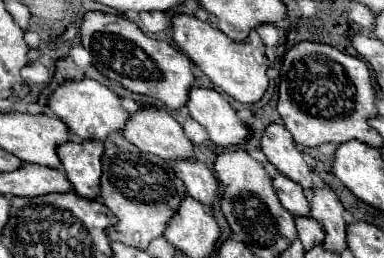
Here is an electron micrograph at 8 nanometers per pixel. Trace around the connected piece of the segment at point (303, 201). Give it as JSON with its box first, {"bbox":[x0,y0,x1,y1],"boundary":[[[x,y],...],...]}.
{"bbox":[274,175,310,217],"boundary":[[[278,175],[274,179],[274,189],[278,193],[278,199],[280,199],[282,207],[290,215],[310,217],[310,203],[308,203],[308,197],[304,195],[304,189],[300,189],[300,185],[296,185],[294,181],[290,181],[284,175]]]}

